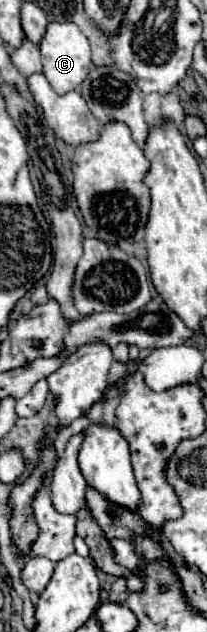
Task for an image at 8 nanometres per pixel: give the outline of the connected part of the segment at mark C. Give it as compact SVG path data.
M51 22L47 26L47 32L39 44L41 48L41 58L43 58L43 76L51 84L51 88L57 94L67 94L69 90L77 90L81 82L89 74L89 64L91 64L91 50L87 38L81 34L73 22Z

